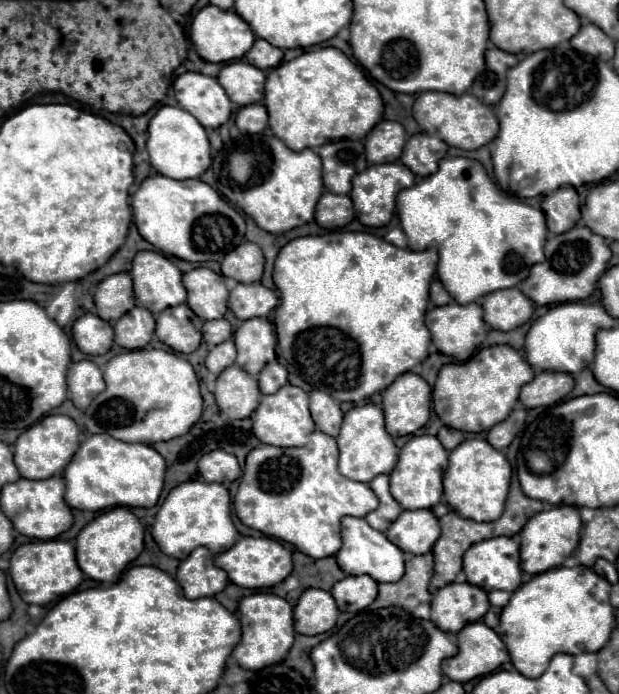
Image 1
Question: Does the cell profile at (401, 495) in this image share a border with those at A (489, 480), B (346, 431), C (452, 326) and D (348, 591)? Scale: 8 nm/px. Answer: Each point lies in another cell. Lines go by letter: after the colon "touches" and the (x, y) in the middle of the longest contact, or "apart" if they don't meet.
A: touches (442, 476)
B: touches (395, 461)
C: apart
D: apart

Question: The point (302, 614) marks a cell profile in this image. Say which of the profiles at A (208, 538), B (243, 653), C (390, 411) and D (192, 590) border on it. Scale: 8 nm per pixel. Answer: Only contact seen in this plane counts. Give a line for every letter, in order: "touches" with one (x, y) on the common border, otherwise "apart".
A: apart
B: touches (293, 620)
C: apart
D: apart

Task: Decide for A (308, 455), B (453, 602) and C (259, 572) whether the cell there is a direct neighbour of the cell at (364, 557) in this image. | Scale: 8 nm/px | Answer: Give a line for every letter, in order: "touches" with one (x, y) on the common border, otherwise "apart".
A: touches (339, 529)
B: apart
C: apart

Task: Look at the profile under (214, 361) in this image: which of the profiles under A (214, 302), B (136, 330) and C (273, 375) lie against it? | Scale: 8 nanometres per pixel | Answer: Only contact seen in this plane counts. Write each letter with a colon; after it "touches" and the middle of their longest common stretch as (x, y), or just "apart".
A: apart
B: apart
C: apart

